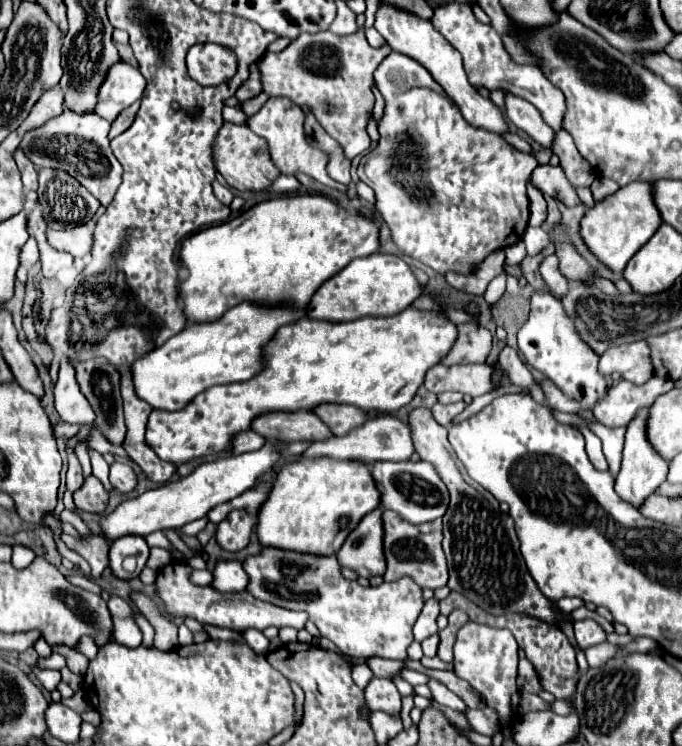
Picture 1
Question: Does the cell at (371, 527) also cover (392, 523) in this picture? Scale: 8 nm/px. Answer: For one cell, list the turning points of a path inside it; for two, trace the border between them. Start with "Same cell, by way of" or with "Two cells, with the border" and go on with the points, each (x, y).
Two cells, with the border (383, 509), (381, 519), (383, 522), (384, 531), (383, 549), (384, 556), (386, 559), (386, 571), (383, 576)

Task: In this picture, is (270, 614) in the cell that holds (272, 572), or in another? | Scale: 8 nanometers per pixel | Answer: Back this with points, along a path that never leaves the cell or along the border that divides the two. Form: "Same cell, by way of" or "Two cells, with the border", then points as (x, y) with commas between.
Two cells, with the border (246, 590), (255, 599), (272, 603), (277, 605), (277, 607), (284, 607), (293, 611), (306, 611), (306, 614), (309, 614), (309, 620)

